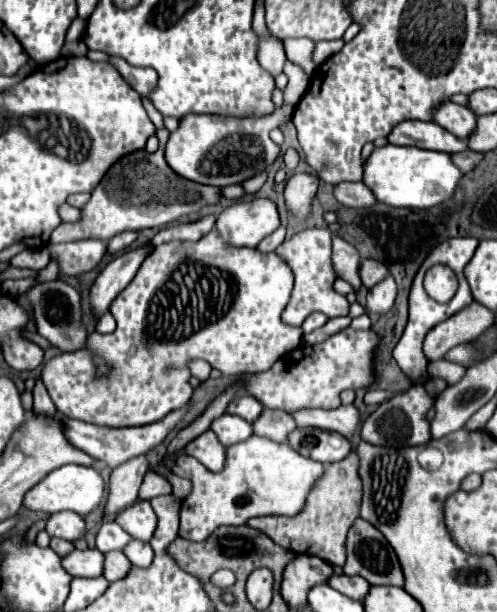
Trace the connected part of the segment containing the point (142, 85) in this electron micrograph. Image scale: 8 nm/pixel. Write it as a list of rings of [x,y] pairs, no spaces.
[[[110,58],[110,62],[118,68],[118,72],[122,74],[122,78],[142,96],[152,92],[152,88],[156,86],[156,72],[152,68],[136,68],[130,66],[126,60],[122,58]]]

